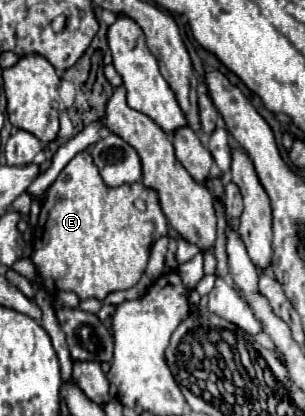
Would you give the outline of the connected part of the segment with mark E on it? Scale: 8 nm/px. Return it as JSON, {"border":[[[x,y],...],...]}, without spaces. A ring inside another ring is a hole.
{"border":[[[84,150],[68,162],[68,166],[58,174],[56,182],[46,190],[36,230],[38,238],[30,258],[36,266],[40,288],[44,288],[48,294],[74,292],[80,300],[96,298],[102,302],[110,292],[128,290],[140,280],[150,256],[150,246],[156,242],[156,238],[166,236],[168,222],[160,208],[156,190],[146,188],[142,182],[122,184],[118,188],[106,186],[92,162],[92,156]]]}

